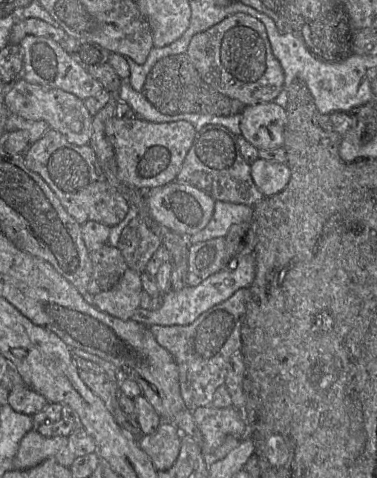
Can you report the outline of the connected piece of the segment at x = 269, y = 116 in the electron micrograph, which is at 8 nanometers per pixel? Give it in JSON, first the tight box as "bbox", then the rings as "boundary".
{"bbox":[240,102,287,149],"boundary":[[[276,102],[245,106],[241,112],[240,136],[260,149],[282,147],[287,114]]]}

